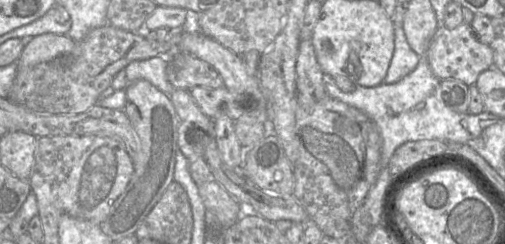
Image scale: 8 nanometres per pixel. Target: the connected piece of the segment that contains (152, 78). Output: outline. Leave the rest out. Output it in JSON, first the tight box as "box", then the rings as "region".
{"box":[125,57,175,96],"region":[[[153,57],[145,60],[130,62],[125,68],[126,78],[129,83],[137,80],[147,80],[158,90],[170,96],[175,89],[167,79],[167,57]]]}

